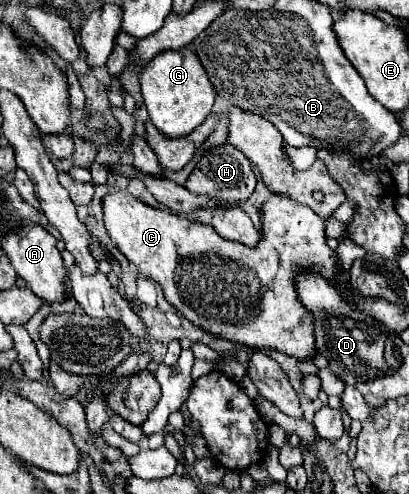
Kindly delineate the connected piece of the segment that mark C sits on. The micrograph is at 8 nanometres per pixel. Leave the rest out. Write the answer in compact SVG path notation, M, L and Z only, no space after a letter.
M111 191L107 197L103 197L103 221L109 237L129 259L129 263L133 263L141 275L157 281L165 299L193 325L233 343L243 343L247 347L267 347L305 361L317 355L313 317L297 301L293 291L293 277L297 271L313 271L339 287L341 269L335 251L325 245L325 219L319 219L307 205L293 203L281 195L271 197L273 199L265 201L261 209L271 209L273 215L267 215L267 221L263 221L261 241L255 249L219 237L211 225L195 223L171 211L149 207L127 191Z

